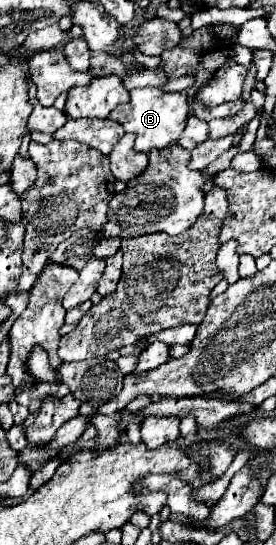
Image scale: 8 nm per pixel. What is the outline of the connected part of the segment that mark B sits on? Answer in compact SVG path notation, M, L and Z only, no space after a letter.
M135 88L129 92L131 100L121 104L109 114L109 118L119 120L125 132L135 134L135 150L149 154L151 150L163 150L179 142L181 132L185 128L189 106L187 106L187 92L163 92L159 88Z

